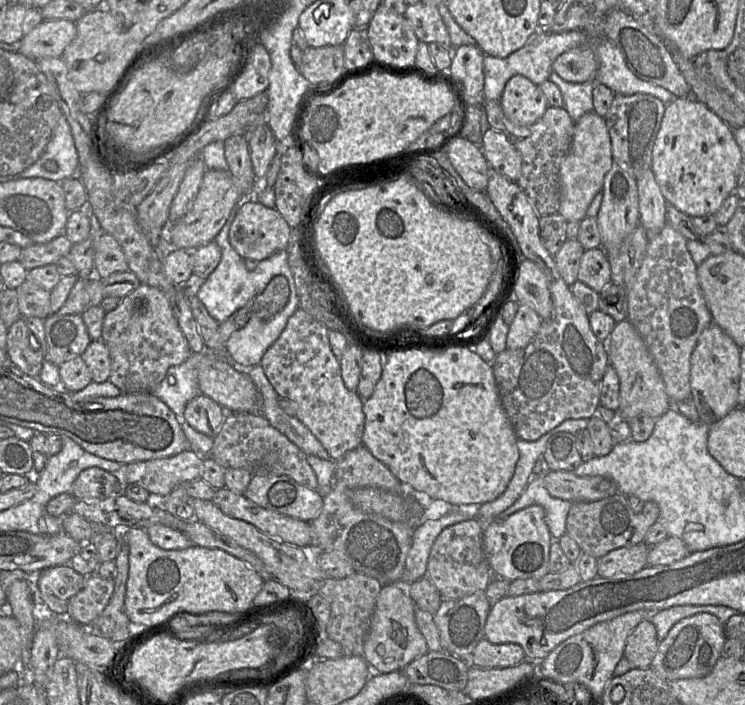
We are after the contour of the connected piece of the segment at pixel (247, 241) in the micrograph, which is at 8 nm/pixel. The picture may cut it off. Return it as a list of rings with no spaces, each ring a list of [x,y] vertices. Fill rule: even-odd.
[[[246,197],[238,205],[239,211],[231,225],[229,241],[241,257],[262,261],[287,248],[291,227],[276,208],[268,208],[254,197]]]

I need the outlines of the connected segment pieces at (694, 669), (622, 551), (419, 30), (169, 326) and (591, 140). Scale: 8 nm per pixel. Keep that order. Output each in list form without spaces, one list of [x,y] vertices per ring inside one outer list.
[[[694,614],[673,625],[658,645],[650,668],[665,681],[707,676],[722,656],[726,639],[725,624],[715,615]]]
[[[644,542],[632,546],[625,546],[610,551],[598,559],[597,574],[601,578],[610,578],[618,575],[632,575],[647,564],[649,548]]]
[[[419,1],[416,4],[407,6],[404,17],[411,24],[420,42],[426,44],[437,42],[444,48],[451,49],[453,53],[454,48],[449,33],[437,6]]]
[[[142,283],[136,290],[122,298],[114,310],[106,313],[101,340],[108,348],[111,359],[109,381],[123,393],[152,393],[164,380],[170,367],[184,363],[192,354],[165,294],[156,287]]]
[[[595,111],[574,123],[570,148],[559,169],[560,207],[558,213],[567,221],[581,221],[595,195],[602,190],[604,177],[613,164],[611,139],[605,119]]]

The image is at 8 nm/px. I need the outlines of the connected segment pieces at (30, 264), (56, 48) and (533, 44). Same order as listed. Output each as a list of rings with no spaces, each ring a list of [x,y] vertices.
[[[62,233],[47,243],[23,248],[18,261],[29,271],[35,267],[55,263],[60,257],[68,255],[72,246],[70,240]]]
[[[66,19],[45,20],[17,44],[17,51],[29,59],[61,57],[76,36],[76,23]]]
[[[538,29],[532,33],[522,48],[513,52],[505,58],[497,58],[491,55],[484,55],[483,74],[484,74],[484,98],[485,100],[500,101],[507,81],[514,75],[522,75],[536,85],[540,85],[549,80],[552,64],[562,53],[570,49],[589,45],[589,42],[598,43],[600,40],[589,40],[586,32],[573,30],[561,33],[547,32]]]

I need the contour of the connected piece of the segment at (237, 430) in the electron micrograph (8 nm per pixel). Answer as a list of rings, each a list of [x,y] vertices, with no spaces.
[[[227,413],[219,433],[214,438],[208,457],[211,457],[224,468],[245,469],[252,476],[288,476],[301,485],[311,489],[318,489],[317,477],[307,462],[304,452],[284,434],[274,428],[261,413]]]

